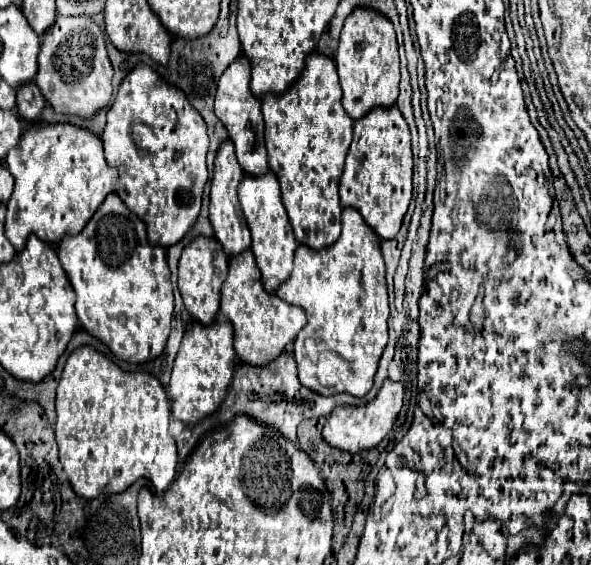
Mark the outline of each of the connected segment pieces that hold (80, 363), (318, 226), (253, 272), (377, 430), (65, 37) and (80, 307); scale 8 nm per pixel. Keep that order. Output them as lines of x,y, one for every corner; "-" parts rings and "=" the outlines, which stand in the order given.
79,347
69,355
57,387
55,435
59,445
59,461
79,497
95,499
103,493
123,493
137,479
151,481
157,493
169,489
177,471
177,447
169,435
169,423
171,407
167,393
153,375
127,373
93,347
=
311,53
305,61
301,77
285,93
267,93
261,97
265,117
265,145
269,153
269,167
281,183
283,205
289,215
295,239
301,245
323,249
333,245
341,233
341,203
339,203
339,177
353,137
353,119
341,107
341,87
335,63
331,57
=
243,251
229,259
229,275
221,289
221,313
231,321
235,329
235,353
243,363
249,365
269,365
279,357
289,343
297,337
305,325
305,313
301,307
281,301
275,293
267,293
261,283
259,267
251,251
=
385,381
383,387
379,389
377,397
373,401
369,401
363,407
351,407
351,405
339,405
333,409
331,417
327,419
325,427
323,427
323,439
341,451
349,451
349,453
361,453
367,449
373,449
393,427
393,423
399,417
399,411
403,407
403,399
405,399
405,389
401,383
393,383
393,381
=
59,17
43,35
35,83
57,113
69,113
83,119
93,117
111,99
111,77
113,67
107,57
103,31
89,17
=
117,193
107,195
81,233
63,237
57,255
77,295
77,317
87,333
105,343
117,359
129,363
145,363
161,355
173,315
171,273
163,249
149,245
145,223
125,207

